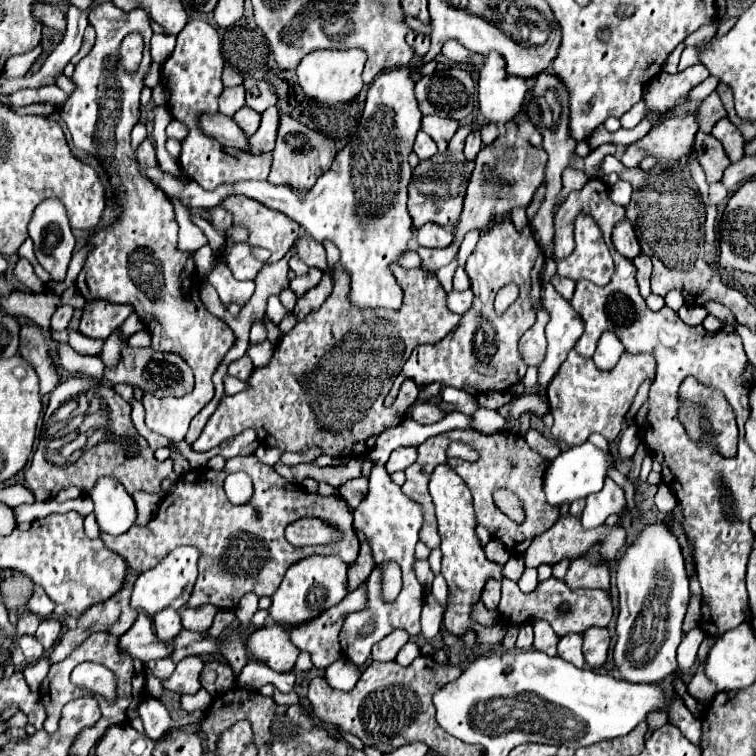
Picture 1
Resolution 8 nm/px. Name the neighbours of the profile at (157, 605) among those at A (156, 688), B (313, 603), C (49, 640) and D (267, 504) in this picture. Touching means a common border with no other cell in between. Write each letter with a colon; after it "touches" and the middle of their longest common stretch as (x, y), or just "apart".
A: apart
B: apart
C: apart
D: touches (197, 565)

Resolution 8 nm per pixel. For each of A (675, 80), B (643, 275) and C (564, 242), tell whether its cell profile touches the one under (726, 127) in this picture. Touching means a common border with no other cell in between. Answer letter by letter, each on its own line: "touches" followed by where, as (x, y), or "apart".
A: apart
B: apart
C: apart

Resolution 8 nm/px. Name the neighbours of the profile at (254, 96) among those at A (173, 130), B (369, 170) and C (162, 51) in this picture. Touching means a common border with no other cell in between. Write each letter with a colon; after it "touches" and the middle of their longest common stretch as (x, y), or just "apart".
A: apart
B: apart
C: apart

